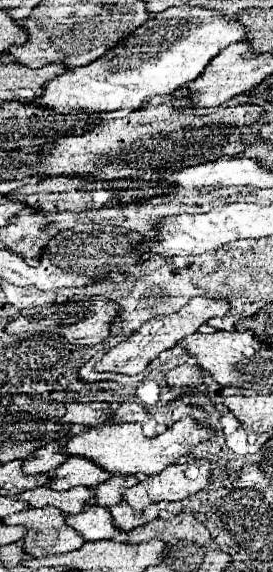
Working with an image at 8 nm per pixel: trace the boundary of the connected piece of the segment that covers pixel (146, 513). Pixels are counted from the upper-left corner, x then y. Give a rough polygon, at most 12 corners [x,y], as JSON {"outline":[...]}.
{"outline":[[119,503],[109,507],[119,529],[131,531],[157,519],[159,505],[135,511]]}

